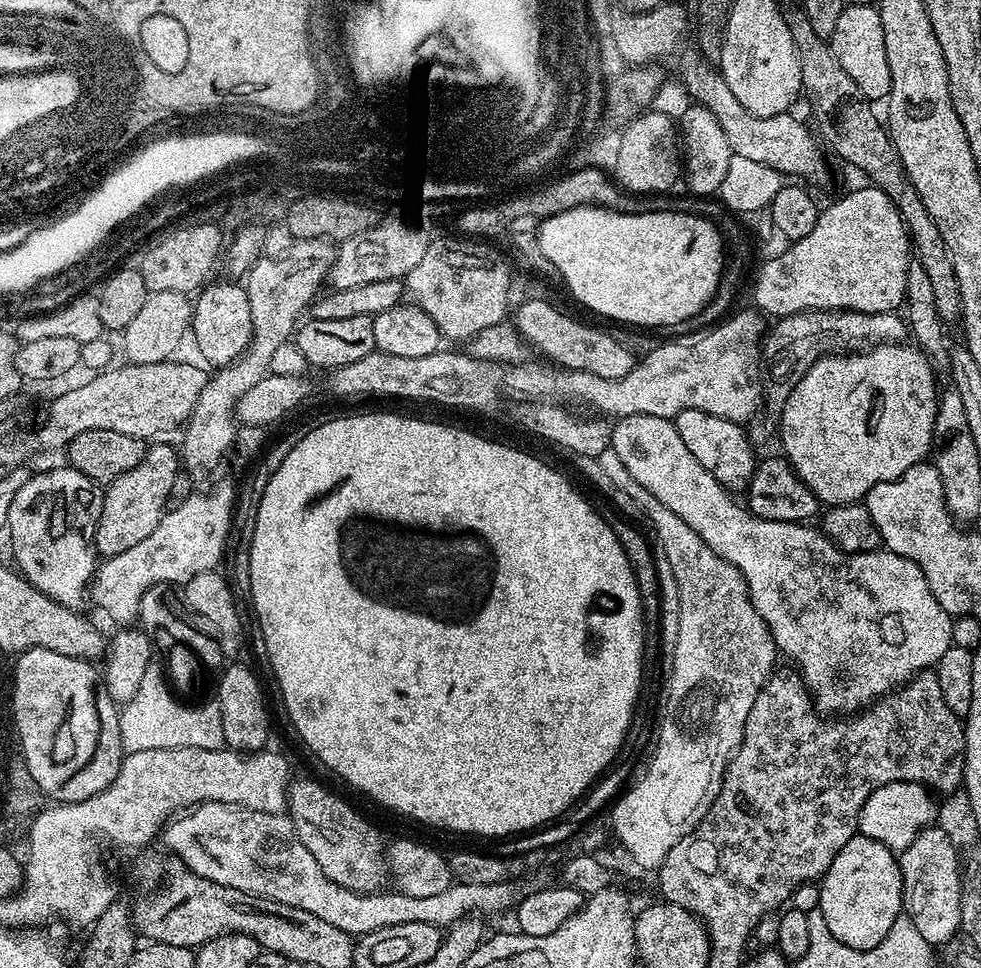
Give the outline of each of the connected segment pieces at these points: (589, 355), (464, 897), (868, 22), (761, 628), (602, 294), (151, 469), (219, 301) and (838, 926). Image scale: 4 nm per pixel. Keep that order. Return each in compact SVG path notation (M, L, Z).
M528 300L525 304L515 305L514 323L517 332L528 340L544 356L549 356L553 365L586 374L598 374L598 378L617 380L622 374L630 374L634 355L624 344L619 344L608 332L595 328L592 324L583 324L564 312L559 312L548 300Z
M222 802L198 804L169 820L162 832L163 838L165 846L172 851L169 853L194 874L248 896L261 896L263 900L306 910L306 914L338 926L338 930L353 938L382 926L402 926L402 922L426 922L444 930L473 913L500 912L503 908L511 909L514 904L513 885L508 882L486 886L454 882L442 890L442 894L430 898L410 898L395 890L382 890L377 894L351 892L322 874L318 862L314 862L314 854L302 846L292 829L291 819L279 812L266 814Z
M849 3L838 17L838 26L834 26L834 34L830 41L834 58L840 63L840 68L854 78L858 90L869 102L883 101L892 89L892 75L890 74L890 62L886 62L886 34L882 34L882 18L879 7L868 4Z
M612 447L602 450L598 459L606 478L610 478L614 486L626 490L626 494L634 498L637 509L648 515L656 531L655 543L664 547L664 556L668 559L668 568L676 583L676 645L672 648L672 669L668 672L664 705L660 712L658 708L652 761L650 756L644 777L640 781L637 779L610 808L612 828L620 839L619 847L636 857L645 870L652 870L683 836L692 835L702 818L708 816L714 798L718 798L720 793L728 761L744 737L750 706L754 706L754 698L758 698L766 677L777 667L778 653L766 622L752 605L752 596L740 571L714 554L714 550L710 550L710 546L706 546L706 542L702 542L702 538L698 538L698 534L694 534L694 530L690 530L690 526L686 526L674 510L666 510L666 506L662 506L662 502L658 502L646 486L638 486Z
M595 206L575 208L543 219L538 233L542 254L554 270L556 267L578 303L600 316L659 330L698 314L711 302L718 290L726 257L725 237L720 228L708 217L694 213L613 212L610 208Z
M152 442L145 447L142 462L134 466L134 470L126 470L104 492L102 514L98 518L98 526L94 533L94 548L101 557L122 554L131 550L137 542L142 542L158 526L168 508L168 495L174 478L182 470L182 460L168 444Z
M209 283L200 289L192 306L191 339L196 339L196 348L201 356L199 359L205 365L213 364L211 367L216 370L225 368L227 364L233 364L248 349L248 343L252 341L248 289L243 283L232 283L236 284Z
M854 835L834 858L828 873L819 881L820 906L830 934L854 950L870 950L890 934L890 926L902 915L904 907L904 879L900 873L897 853L882 842L862 835Z

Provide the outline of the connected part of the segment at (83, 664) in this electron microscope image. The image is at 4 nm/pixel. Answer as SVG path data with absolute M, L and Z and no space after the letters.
M28 648L15 657L14 681L16 689L16 715L19 719L20 732L23 732L24 747L28 757L24 762L33 775L34 782L49 801L62 804L82 802L94 798L114 778L120 769L120 761L126 753L120 744L120 736L104 736L102 732L102 712L98 708L98 694L106 686L98 675L95 663L70 658L66 654L54 654L54 650Z

